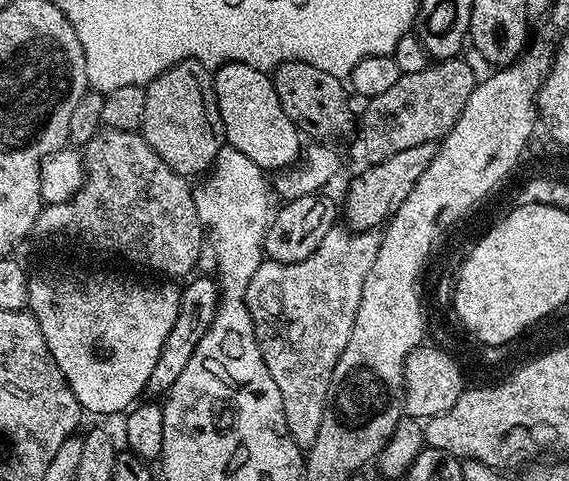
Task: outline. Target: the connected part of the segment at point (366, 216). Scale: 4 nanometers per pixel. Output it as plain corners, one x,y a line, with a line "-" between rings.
435,143
413,145
413,149
401,149
401,153
393,153
393,157
360,170
363,172
352,181
351,188
347,191
347,200
343,203
346,226
352,231
378,228
392,214
400,196
408,195
413,185
417,185
421,173
427,168
429,161
433,161
435,149

